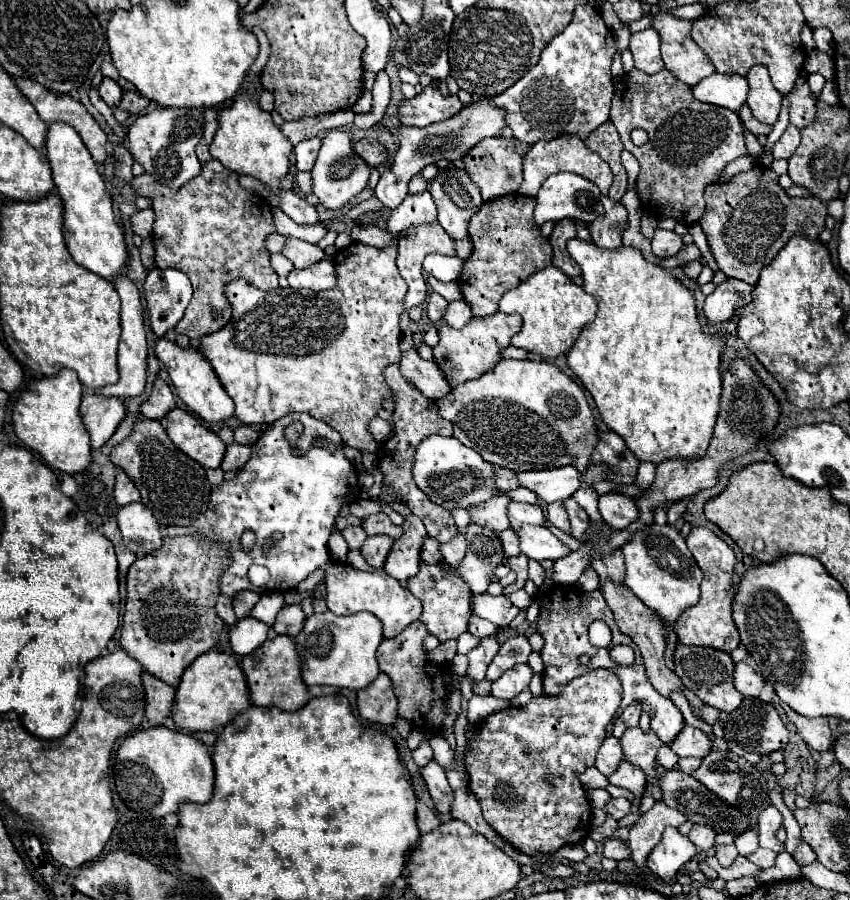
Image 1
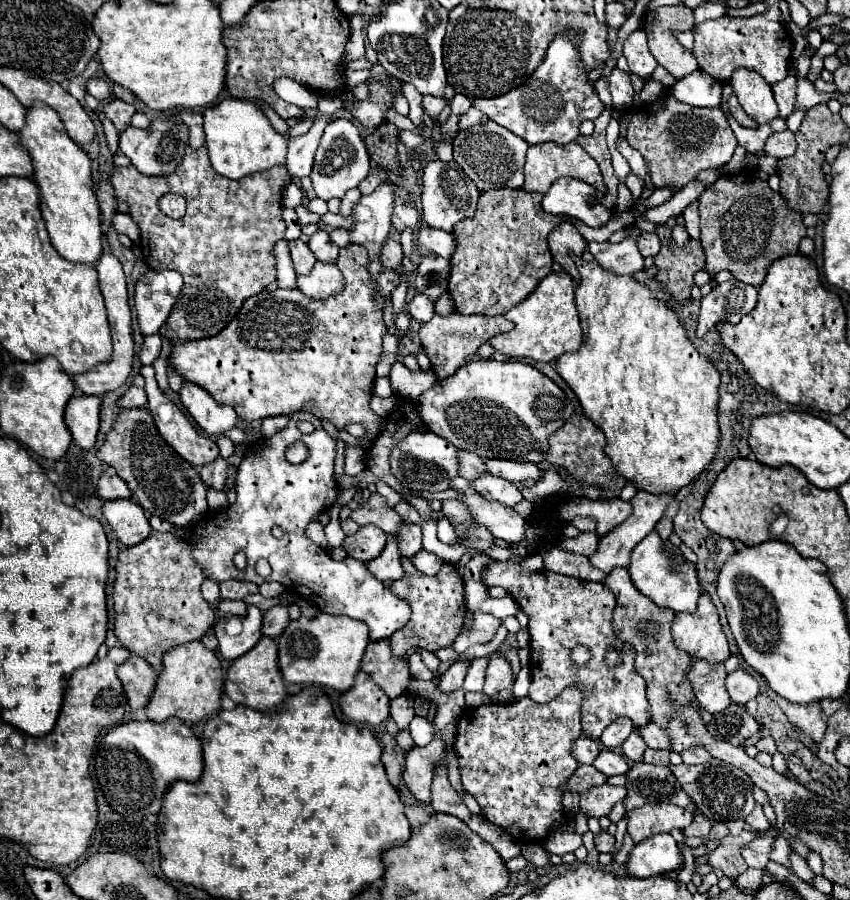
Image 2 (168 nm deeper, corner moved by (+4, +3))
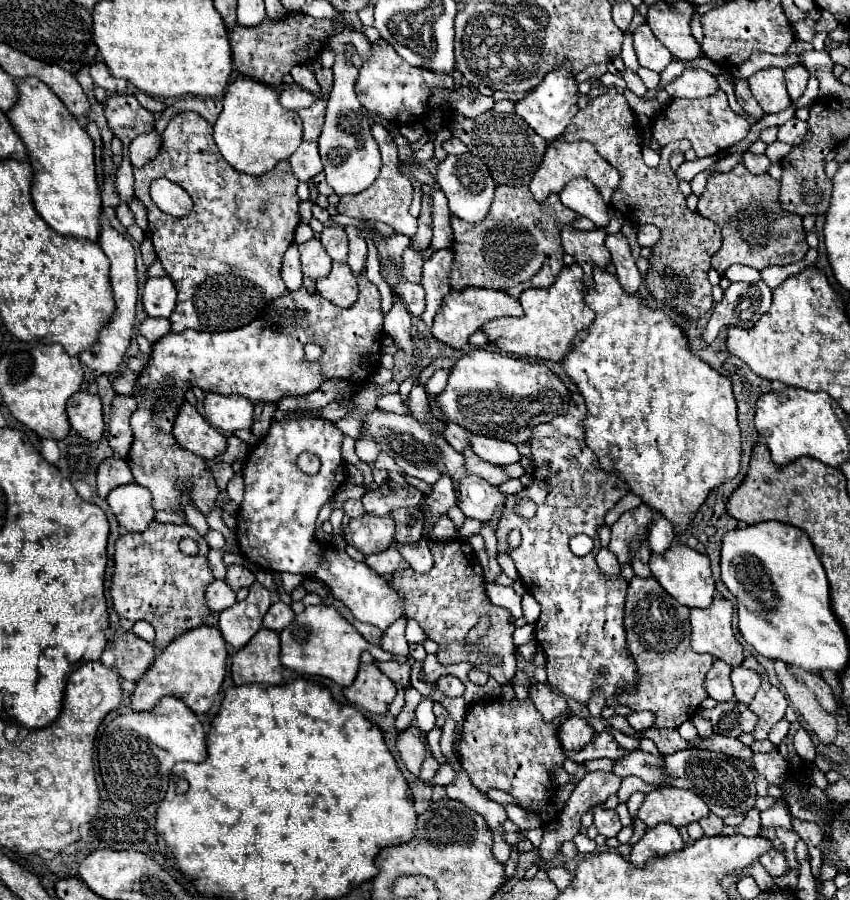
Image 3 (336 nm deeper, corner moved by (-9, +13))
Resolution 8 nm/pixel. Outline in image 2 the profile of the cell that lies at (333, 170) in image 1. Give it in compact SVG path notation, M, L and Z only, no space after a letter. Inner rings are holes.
M335 119L325 127L321 143L317 147L311 179L315 195L323 201L333 197L343 197L345 191L357 187L369 173L369 155L365 151L365 143L357 131L357 127L347 119Z

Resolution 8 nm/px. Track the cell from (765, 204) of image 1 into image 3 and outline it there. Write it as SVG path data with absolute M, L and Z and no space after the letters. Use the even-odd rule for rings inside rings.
M740 163L730 173L710 173L706 189L698 201L698 213L722 227L724 243L712 257L712 267L720 275L724 275L734 263L762 271L770 265L790 265L804 259L808 243L804 237L802 219L782 211L778 189L780 183L768 173L752 175Z

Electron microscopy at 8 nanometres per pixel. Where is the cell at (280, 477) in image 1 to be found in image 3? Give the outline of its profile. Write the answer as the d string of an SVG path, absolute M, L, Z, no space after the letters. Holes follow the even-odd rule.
M290 417L272 423L264 441L250 451L242 473L246 491L238 515L240 551L252 563L268 571L300 573L324 581L330 593L344 603L358 621L376 625L384 631L404 615L402 597L396 595L390 583L376 575L366 563L356 563L346 553L332 553L330 547L314 539L314 523L322 505L332 499L346 481L340 443L342 431L336 429L332 421ZM304 451L320 457L322 467L318 475L310 477L296 467L296 457Z

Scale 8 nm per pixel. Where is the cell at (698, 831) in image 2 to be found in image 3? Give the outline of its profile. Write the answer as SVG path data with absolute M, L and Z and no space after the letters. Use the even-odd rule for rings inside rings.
M712 813L708 817L704 817L704 819L700 819L698 823L700 823L700 827L704 829L706 835L720 835L722 833L722 827L724 827L722 819L716 817L716 815L712 815Z

